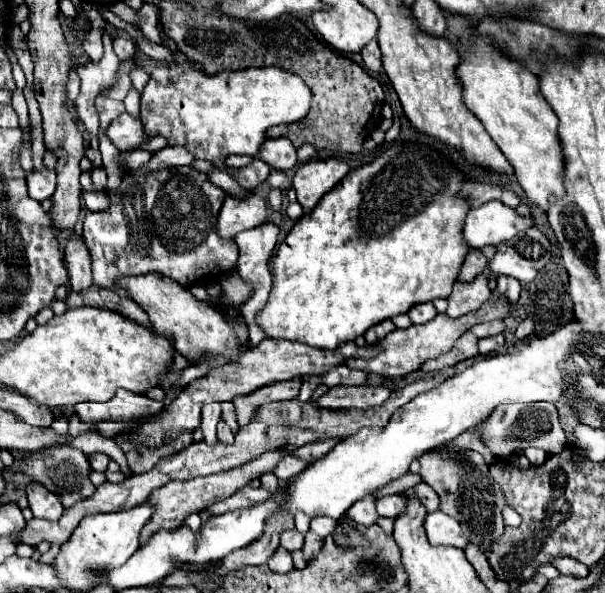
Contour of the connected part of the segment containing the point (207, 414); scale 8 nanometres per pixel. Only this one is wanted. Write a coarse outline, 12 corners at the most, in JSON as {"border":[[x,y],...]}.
{"border":[[220,405],[202,407],[202,433],[208,445],[216,445]]}

